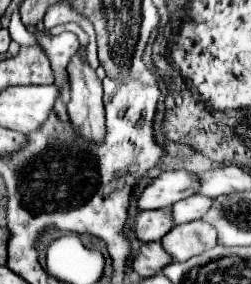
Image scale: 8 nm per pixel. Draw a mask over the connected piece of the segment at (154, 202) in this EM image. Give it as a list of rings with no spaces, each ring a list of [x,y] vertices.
[[[167,171],[151,179],[137,199],[139,209],[167,209],[195,191],[195,179],[187,171]]]

